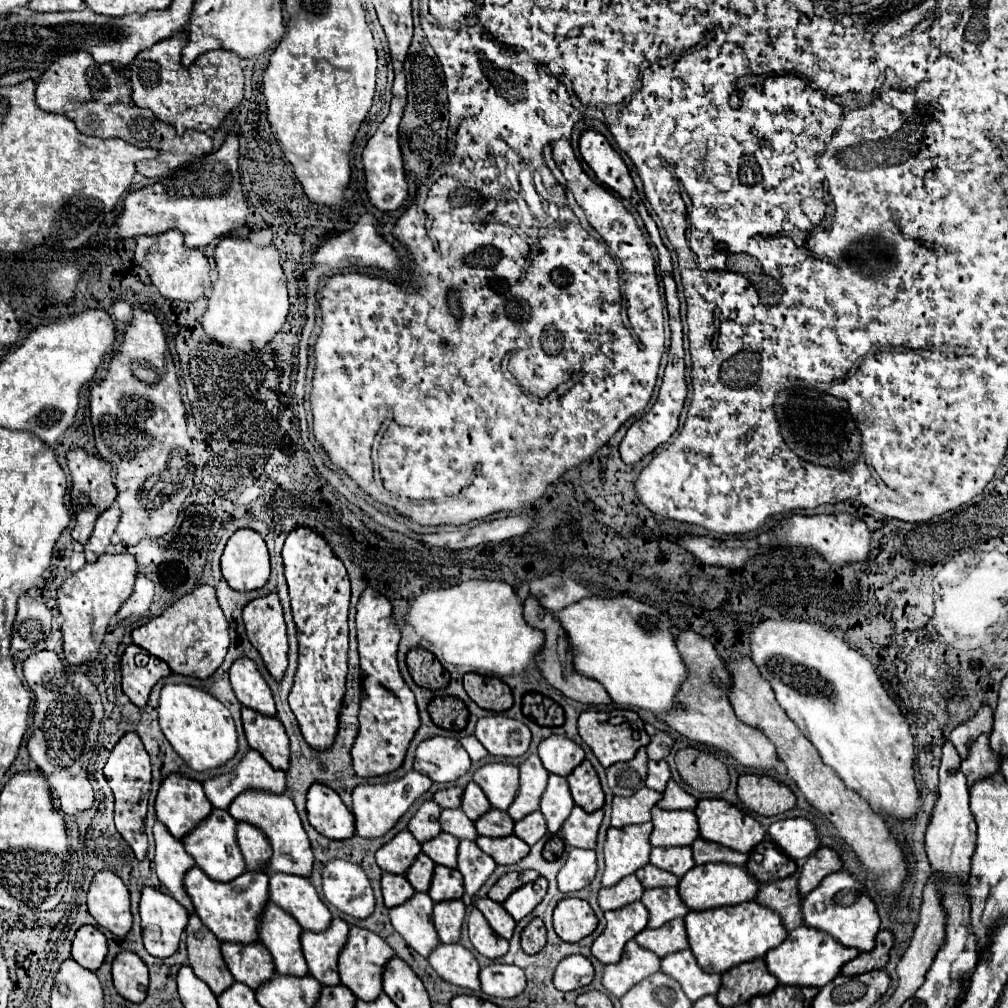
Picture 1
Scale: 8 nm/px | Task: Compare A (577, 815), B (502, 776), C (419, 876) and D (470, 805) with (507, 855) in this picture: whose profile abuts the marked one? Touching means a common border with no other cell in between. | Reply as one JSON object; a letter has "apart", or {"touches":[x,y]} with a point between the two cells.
{"A":"apart","B":"apart","C":"apart","D":"apart"}

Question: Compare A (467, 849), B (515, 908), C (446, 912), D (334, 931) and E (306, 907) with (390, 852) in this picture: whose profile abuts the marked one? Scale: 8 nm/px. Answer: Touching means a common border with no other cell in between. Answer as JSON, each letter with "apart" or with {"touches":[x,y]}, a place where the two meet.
{"A":"apart","B":"apart","C":"apart","D":"apart","E":"apart"}

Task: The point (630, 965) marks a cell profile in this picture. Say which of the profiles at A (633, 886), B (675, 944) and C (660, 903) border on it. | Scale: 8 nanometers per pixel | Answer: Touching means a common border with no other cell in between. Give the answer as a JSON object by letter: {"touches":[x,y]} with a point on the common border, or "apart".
{"A":"apart","B":{"touches":[646,949]},"C":"apart"}

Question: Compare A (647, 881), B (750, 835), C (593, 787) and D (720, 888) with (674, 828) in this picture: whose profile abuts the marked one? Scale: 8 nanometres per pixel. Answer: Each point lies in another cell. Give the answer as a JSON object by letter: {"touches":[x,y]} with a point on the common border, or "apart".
{"A":"apart","B":{"touches":[697,823]},"C":"apart","D":"apart"}

